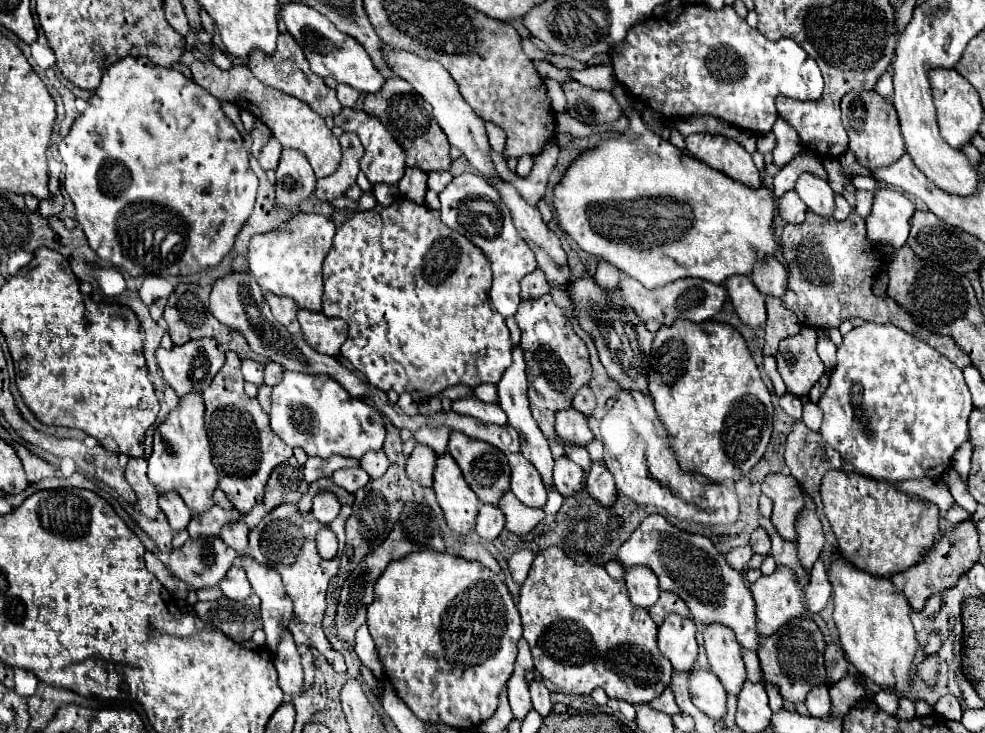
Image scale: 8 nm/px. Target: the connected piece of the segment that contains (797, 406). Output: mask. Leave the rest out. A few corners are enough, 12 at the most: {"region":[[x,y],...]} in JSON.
{"region":[[786,392],[780,398],[792,418],[802,418],[802,402],[798,396]]}

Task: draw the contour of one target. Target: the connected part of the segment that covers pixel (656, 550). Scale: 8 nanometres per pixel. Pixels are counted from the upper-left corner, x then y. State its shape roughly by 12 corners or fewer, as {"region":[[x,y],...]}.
{"region":[[648,516],[616,560],[758,652],[756,602],[700,534]]}

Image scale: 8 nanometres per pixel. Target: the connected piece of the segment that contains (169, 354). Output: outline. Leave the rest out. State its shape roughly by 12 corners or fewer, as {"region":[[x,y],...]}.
{"region":[[210,338],[158,348],[164,382],[202,394],[224,364]]}

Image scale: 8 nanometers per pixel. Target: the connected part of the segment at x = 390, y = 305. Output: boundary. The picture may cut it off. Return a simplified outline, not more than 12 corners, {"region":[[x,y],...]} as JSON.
{"region":[[406,198],[324,260],[342,358],[408,392],[512,364],[488,258]]}

